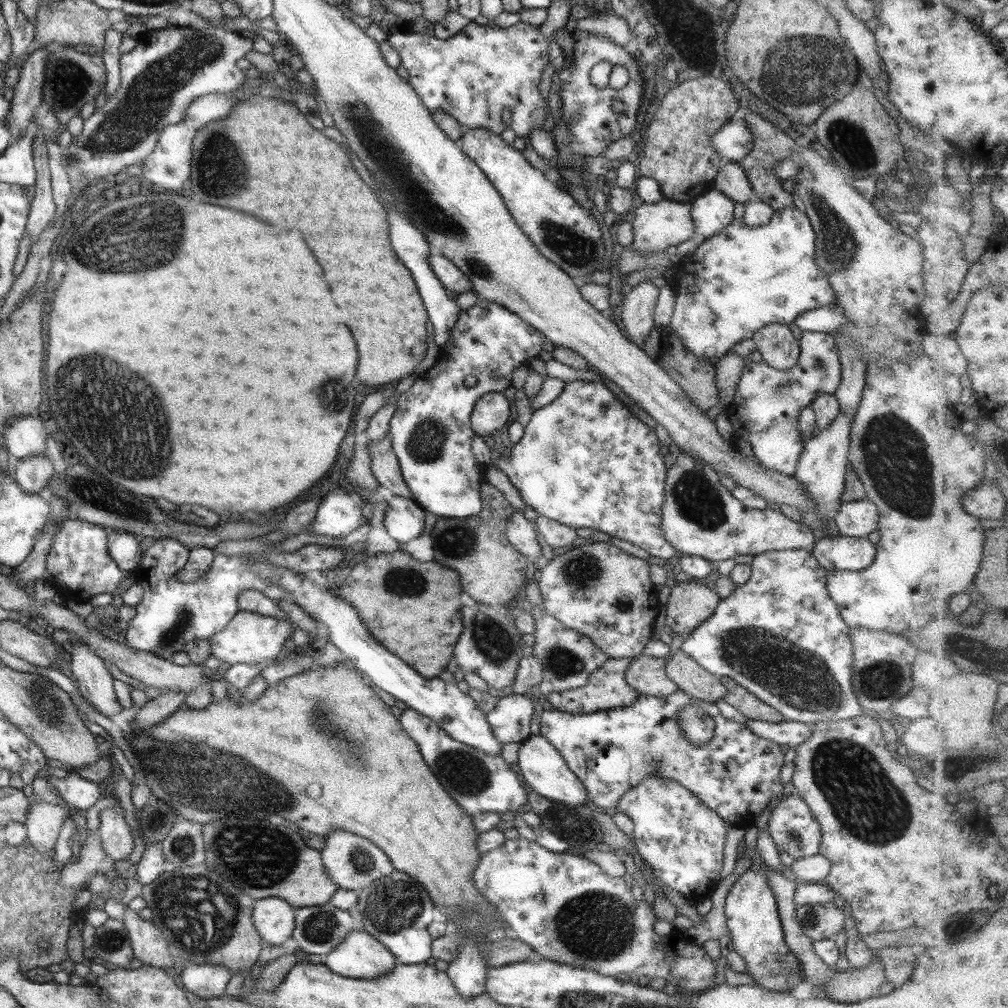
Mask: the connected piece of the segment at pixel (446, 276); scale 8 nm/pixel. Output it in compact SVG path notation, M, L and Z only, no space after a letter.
M436 249L431 250L429 258L430 266L440 282L452 292L457 294L473 291L473 286L467 276L442 253Z

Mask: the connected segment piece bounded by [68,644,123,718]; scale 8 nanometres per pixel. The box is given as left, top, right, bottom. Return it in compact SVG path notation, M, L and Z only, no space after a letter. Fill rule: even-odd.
M75 644L68 646L71 661L68 668L77 680L79 692L83 699L104 715L112 717L123 710L117 699L114 681L107 667L88 646Z

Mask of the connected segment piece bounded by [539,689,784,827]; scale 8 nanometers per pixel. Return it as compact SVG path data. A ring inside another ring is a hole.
M680 689L665 697L638 693L636 702L626 708L611 708L596 713L569 714L557 709L544 711L540 725L539 734L548 739L567 762L570 770L582 781L587 790L589 804L601 811L617 808L620 799L629 790L653 774L681 784L710 810L717 812L729 827L736 826L736 820L755 820L784 797L784 786L780 781L780 770L784 766L782 747L774 741L754 735L745 724L726 720L716 703L691 698ZM689 703L698 706L716 723L714 735L701 747L688 741L678 726L678 713Z

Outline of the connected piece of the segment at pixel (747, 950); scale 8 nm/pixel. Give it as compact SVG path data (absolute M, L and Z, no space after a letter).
M748 869L738 876L726 895L725 914L731 949L747 962L746 973L758 982L758 986L790 993L796 984L805 980L798 957L785 943L776 897L766 875Z

